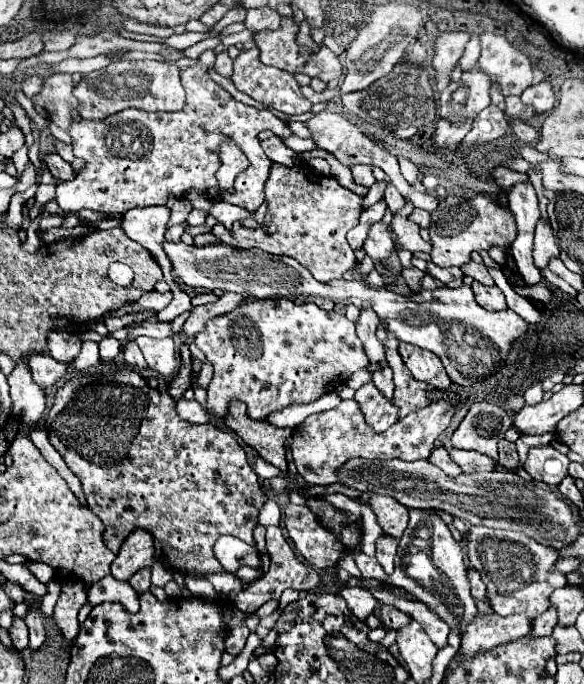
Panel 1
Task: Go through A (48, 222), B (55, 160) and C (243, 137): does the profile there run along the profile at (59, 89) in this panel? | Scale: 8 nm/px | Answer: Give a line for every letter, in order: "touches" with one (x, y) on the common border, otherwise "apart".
A: apart
B: apart
C: touches (71, 122)

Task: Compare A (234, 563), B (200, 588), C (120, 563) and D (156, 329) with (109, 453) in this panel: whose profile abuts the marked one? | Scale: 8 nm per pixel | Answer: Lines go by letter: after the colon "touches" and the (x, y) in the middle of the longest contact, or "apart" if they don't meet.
A: touches (231, 536)
B: touches (193, 577)
C: touches (134, 530)
D: apart

